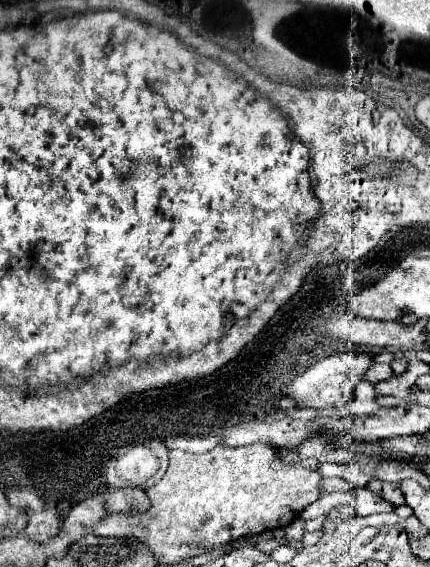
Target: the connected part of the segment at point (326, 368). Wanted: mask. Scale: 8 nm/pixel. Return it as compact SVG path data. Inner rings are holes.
M344 352L328 356L320 362L316 362L312 368L308 368L304 374L296 376L288 388L284 390L286 396L292 396L298 400L298 406L310 406L310 408L332 408L332 406L346 406L356 390L356 384L362 380L366 370L372 366L376 354L368 352Z

